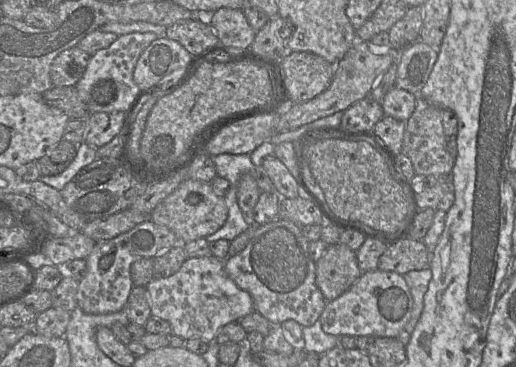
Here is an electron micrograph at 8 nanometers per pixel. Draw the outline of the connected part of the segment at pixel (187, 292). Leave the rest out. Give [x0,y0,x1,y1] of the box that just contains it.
[145,256,254,342]

